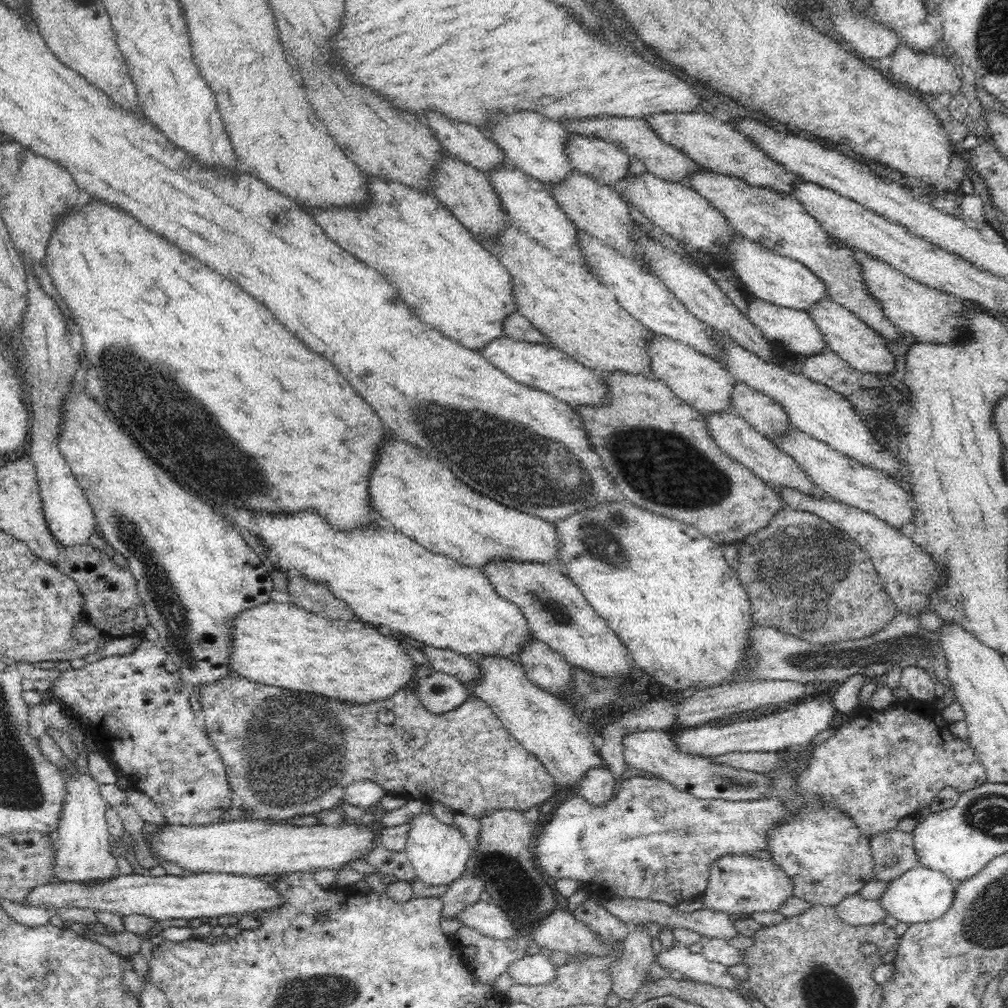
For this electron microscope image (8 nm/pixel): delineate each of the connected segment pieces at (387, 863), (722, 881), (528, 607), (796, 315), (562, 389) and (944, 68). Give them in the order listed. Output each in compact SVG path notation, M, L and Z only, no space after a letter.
M379 845L372 847L363 859L380 876L394 876L396 880L410 883L416 878L416 871L405 851L391 851Z
M724 855L711 864L709 881L701 899L704 907L729 915L774 912L789 896L793 896L792 887L788 875L772 859L752 855Z
M496 560L482 566L482 573L488 577L500 598L515 604L524 613L532 637L560 653L570 666L586 669L599 677L620 677L625 684L632 682L628 679L632 670L627 656L629 650L622 645L607 622L593 611L578 586L557 566Z
M748 295L747 317L754 323L754 326L762 333L762 336L770 342L775 343L779 348L802 354L806 357L828 349L818 327L809 318L806 311L796 310L788 307L781 307L769 302L755 299Z
M500 337L488 341L488 344L478 351L482 358L491 362L512 380L534 390L547 392L571 407L601 405L607 399L609 388L605 386L604 375L586 368L548 341L542 344L525 343L508 337Z
M900 44L892 54L889 68L891 77L902 87L914 90L919 94L942 94L950 92L952 96L960 90L960 71L958 66L943 56L938 50L930 52L915 52L910 46Z

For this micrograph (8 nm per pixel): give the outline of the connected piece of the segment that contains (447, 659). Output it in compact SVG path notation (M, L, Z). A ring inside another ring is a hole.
M422 645L421 650L430 667L455 676L467 686L481 677L481 672L474 659L450 649L434 648L430 645Z

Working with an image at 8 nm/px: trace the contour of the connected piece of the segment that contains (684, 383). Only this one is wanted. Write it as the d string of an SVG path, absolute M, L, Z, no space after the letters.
M654 335L645 346L645 351L648 353L651 368L653 368L649 376L669 386L680 400L701 413L729 409L731 390L736 380L720 362L667 336Z

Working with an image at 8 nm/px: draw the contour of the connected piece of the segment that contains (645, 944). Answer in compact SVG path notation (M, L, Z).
M644 927L629 931L623 945L623 953L606 968L613 979L614 994L619 999L633 1003L638 990L645 984L646 972L655 956L652 939Z

